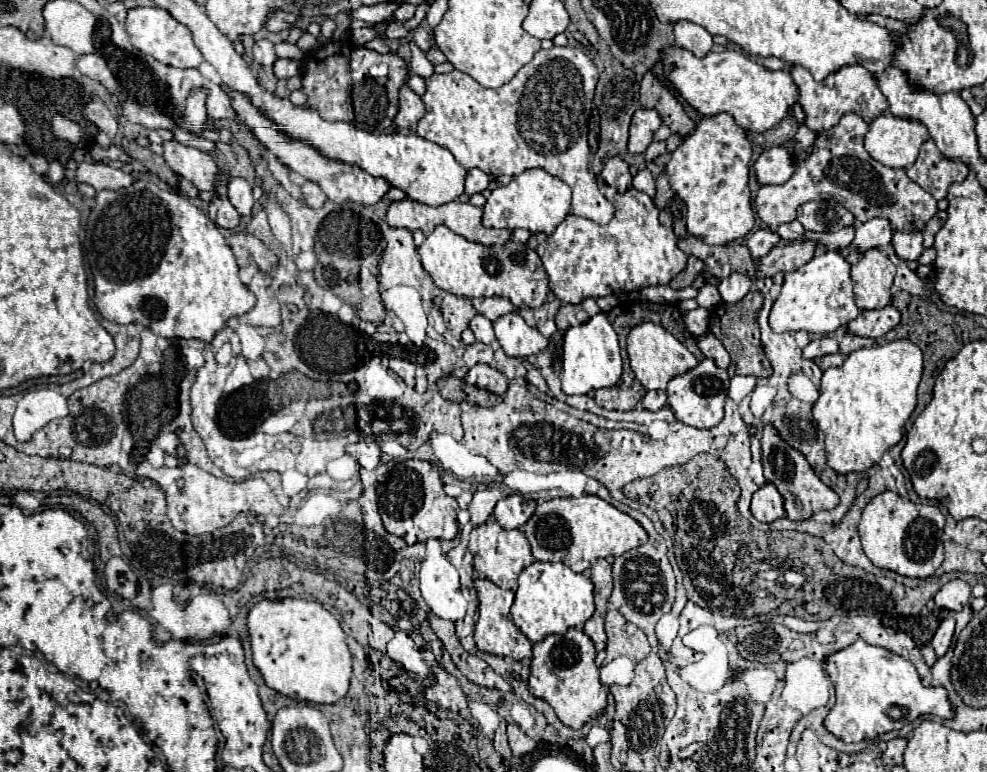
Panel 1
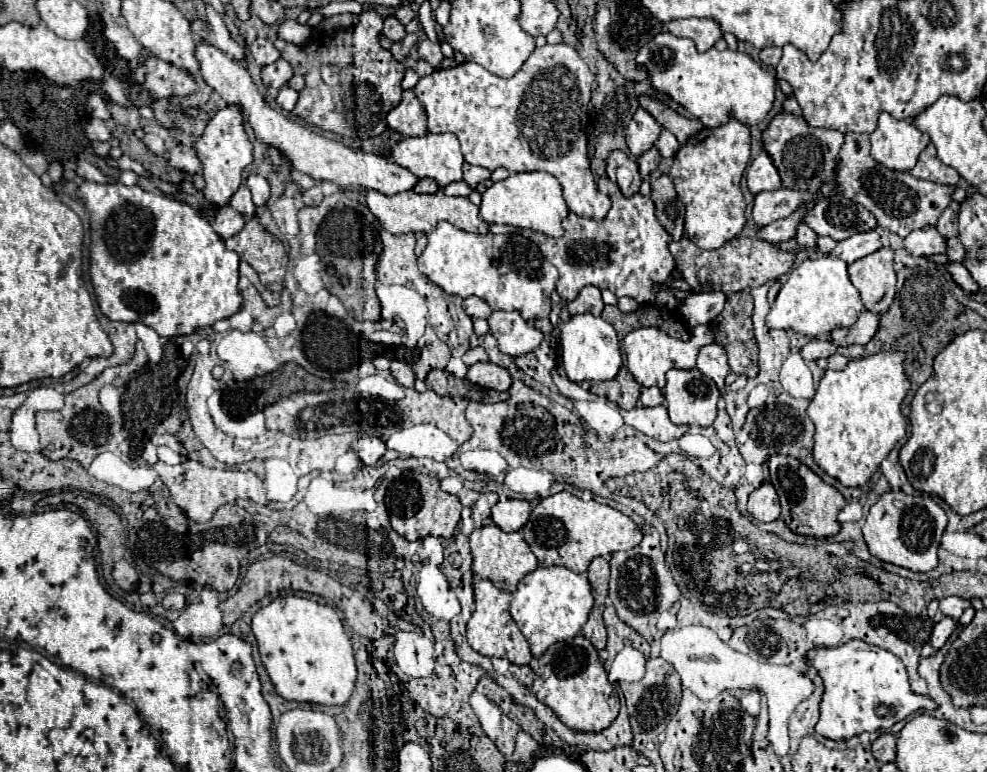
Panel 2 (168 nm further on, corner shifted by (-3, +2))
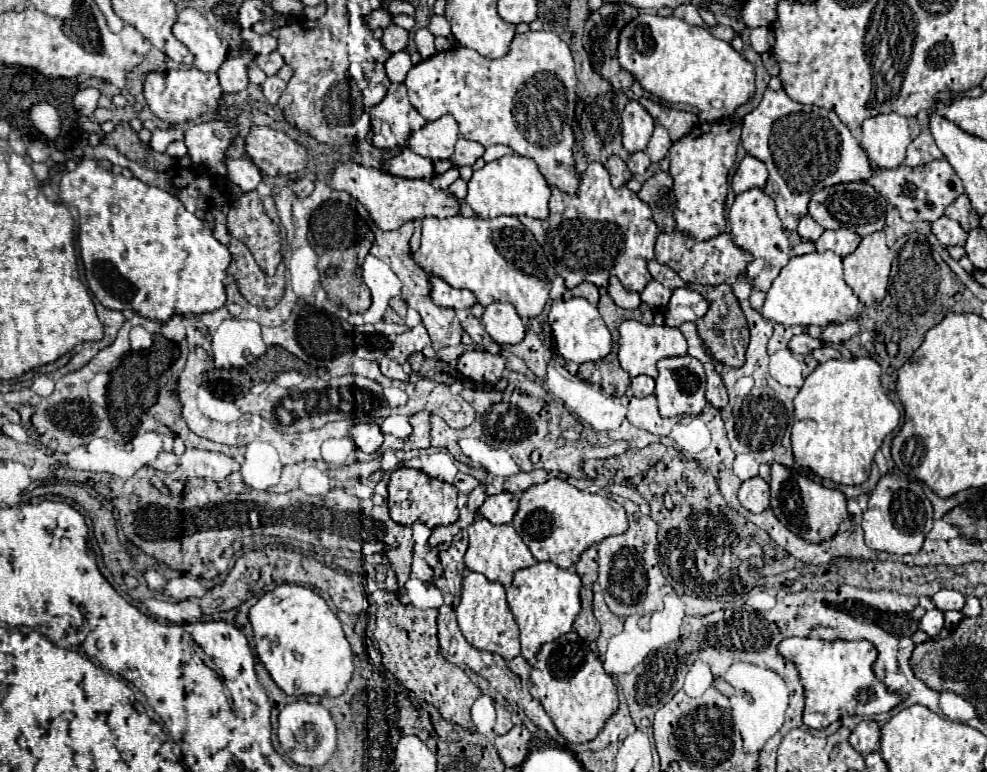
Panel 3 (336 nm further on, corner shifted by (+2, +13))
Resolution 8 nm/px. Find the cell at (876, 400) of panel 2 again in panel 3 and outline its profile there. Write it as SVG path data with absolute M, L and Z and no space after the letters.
M870 356L850 360L828 360L824 364L818 364L818 368L806 378L804 386L794 398L796 410L792 426L792 450L800 466L808 466L820 478L838 484L862 484L868 478L876 450L900 422L900 412L894 402L886 396L880 376L882 368Z

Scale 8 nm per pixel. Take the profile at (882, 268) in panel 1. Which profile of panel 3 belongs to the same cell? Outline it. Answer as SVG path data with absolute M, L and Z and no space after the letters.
M880 230L864 236L860 246L844 258L844 280L862 304L872 306L884 300L894 256Z

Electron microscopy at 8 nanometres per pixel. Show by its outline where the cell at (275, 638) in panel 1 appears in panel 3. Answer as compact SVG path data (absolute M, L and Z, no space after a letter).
M280 584L250 608L248 618L254 628L256 654L286 694L340 696L346 690L354 672L352 650L338 616L312 588Z

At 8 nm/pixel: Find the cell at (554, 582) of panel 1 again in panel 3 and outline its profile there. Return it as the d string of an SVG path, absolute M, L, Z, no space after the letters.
M536 562L530 568L522 568L514 574L508 592L508 606L520 626L522 656L532 660L542 644L556 640L572 630L572 624L580 612L580 586L582 580L574 568L560 568L552 562Z

